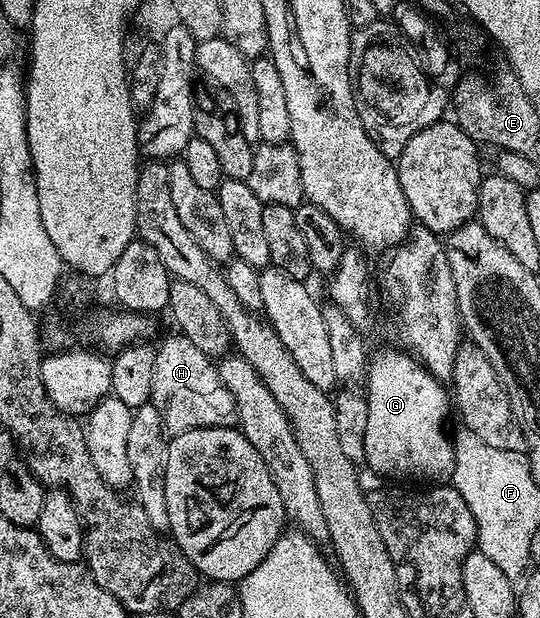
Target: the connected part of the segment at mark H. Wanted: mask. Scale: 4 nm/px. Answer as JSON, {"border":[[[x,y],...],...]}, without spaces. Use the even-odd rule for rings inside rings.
{"border":[[[172,333],[169,339],[164,339],[156,347],[156,360],[154,361],[154,389],[150,402],[164,422],[165,432],[179,433],[189,431],[191,427],[236,427],[236,402],[222,385],[222,377],[217,364],[213,362],[209,355],[202,353],[202,349],[197,349],[188,338],[179,333]]]}

